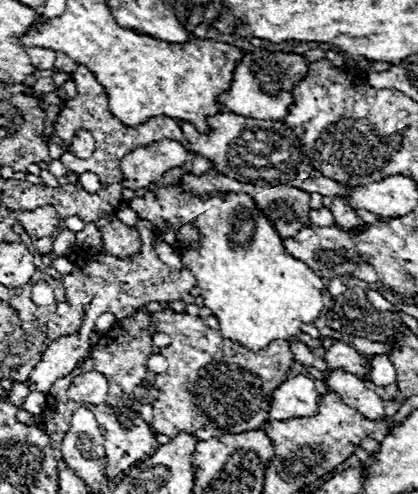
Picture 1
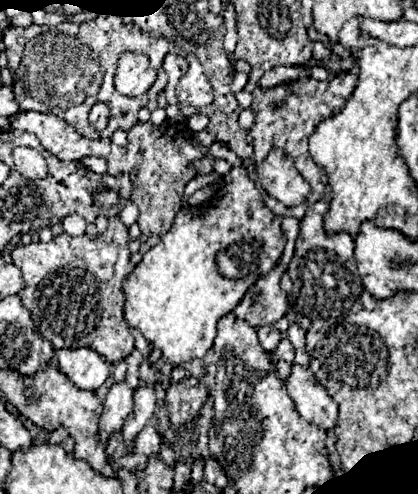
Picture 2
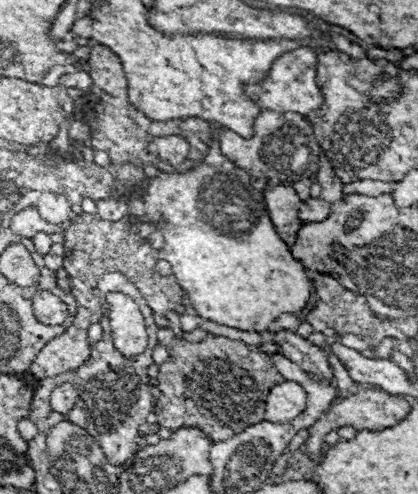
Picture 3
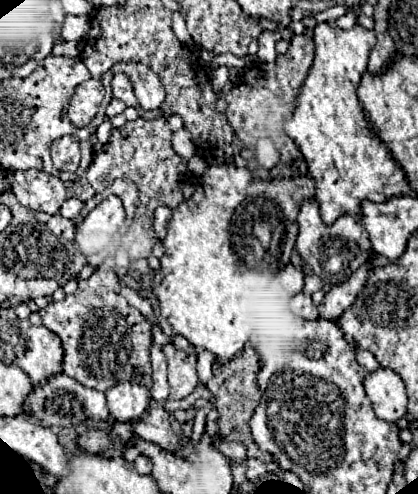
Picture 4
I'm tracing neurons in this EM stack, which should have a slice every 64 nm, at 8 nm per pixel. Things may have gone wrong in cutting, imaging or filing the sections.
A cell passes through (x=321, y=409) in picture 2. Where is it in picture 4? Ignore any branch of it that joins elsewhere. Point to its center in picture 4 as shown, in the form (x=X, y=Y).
(x=384, y=389)

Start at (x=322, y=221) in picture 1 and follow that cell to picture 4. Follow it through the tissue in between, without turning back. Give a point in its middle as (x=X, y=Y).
(x=301, y=306)

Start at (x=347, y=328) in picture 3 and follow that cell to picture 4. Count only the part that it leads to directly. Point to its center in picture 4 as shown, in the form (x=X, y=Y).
(x=235, y=390)

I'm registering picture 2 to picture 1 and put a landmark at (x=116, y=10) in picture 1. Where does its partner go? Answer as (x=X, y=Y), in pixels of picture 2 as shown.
(x=414, y=93)

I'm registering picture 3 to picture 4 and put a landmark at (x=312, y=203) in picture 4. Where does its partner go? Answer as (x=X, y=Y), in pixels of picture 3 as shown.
(x=234, y=138)

